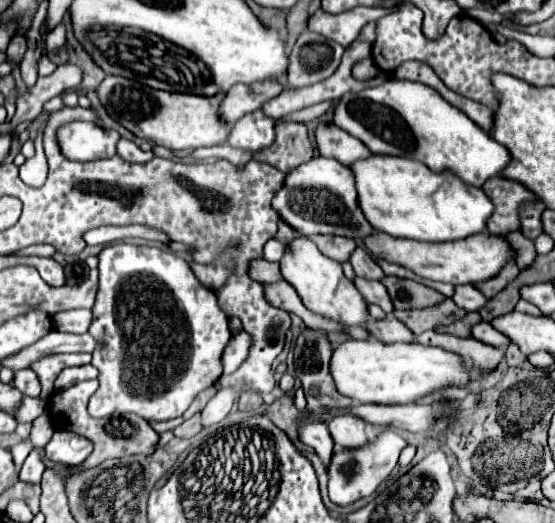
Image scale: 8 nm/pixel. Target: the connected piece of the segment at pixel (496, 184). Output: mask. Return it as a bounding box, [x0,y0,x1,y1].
[482,176,538,236]

